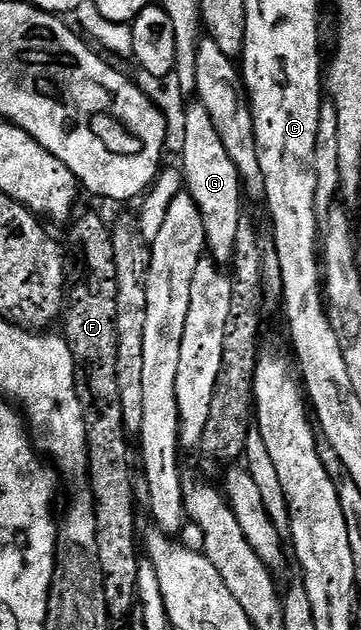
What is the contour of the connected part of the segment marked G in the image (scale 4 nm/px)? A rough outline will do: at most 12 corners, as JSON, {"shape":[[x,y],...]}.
{"shape":[[186,110],[179,155],[210,257],[234,259],[242,182],[209,112]]}

